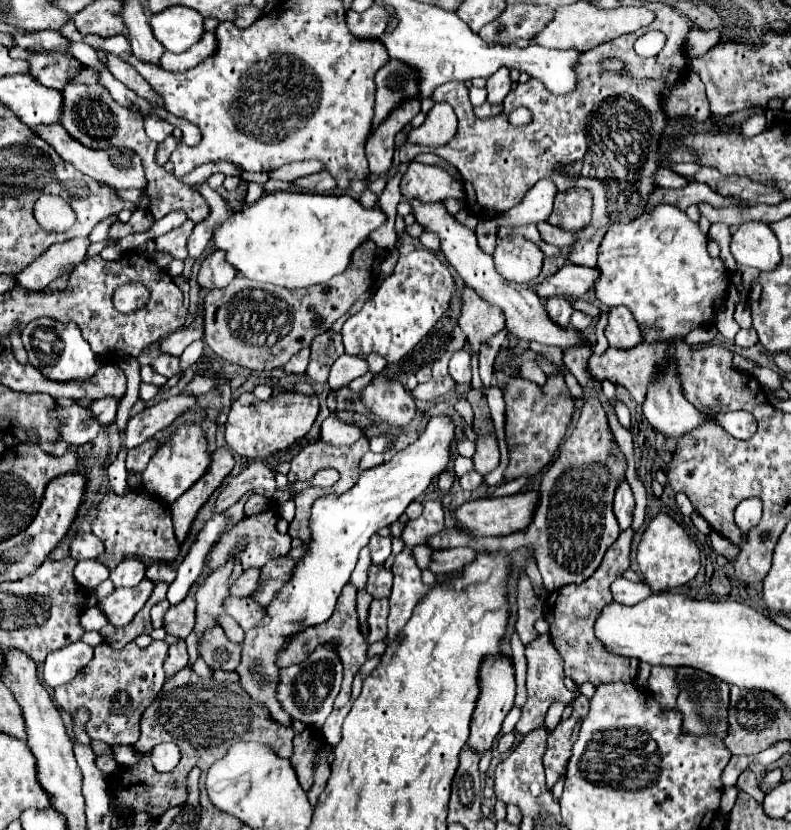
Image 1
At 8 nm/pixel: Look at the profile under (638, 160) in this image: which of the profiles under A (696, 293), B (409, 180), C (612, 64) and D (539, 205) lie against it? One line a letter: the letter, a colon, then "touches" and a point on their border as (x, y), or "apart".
A: touches (623, 223)
B: touches (464, 190)
C: touches (613, 72)
D: touches (526, 192)

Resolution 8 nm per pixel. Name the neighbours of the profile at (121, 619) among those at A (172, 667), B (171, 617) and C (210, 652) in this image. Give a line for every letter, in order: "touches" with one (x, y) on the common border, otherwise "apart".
A: apart
B: apart
C: apart

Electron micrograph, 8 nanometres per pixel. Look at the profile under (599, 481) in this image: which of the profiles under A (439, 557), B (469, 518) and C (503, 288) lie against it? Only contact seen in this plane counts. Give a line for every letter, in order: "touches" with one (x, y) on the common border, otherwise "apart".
A: touches (458, 547)
B: touches (515, 532)
C: touches (573, 344)

